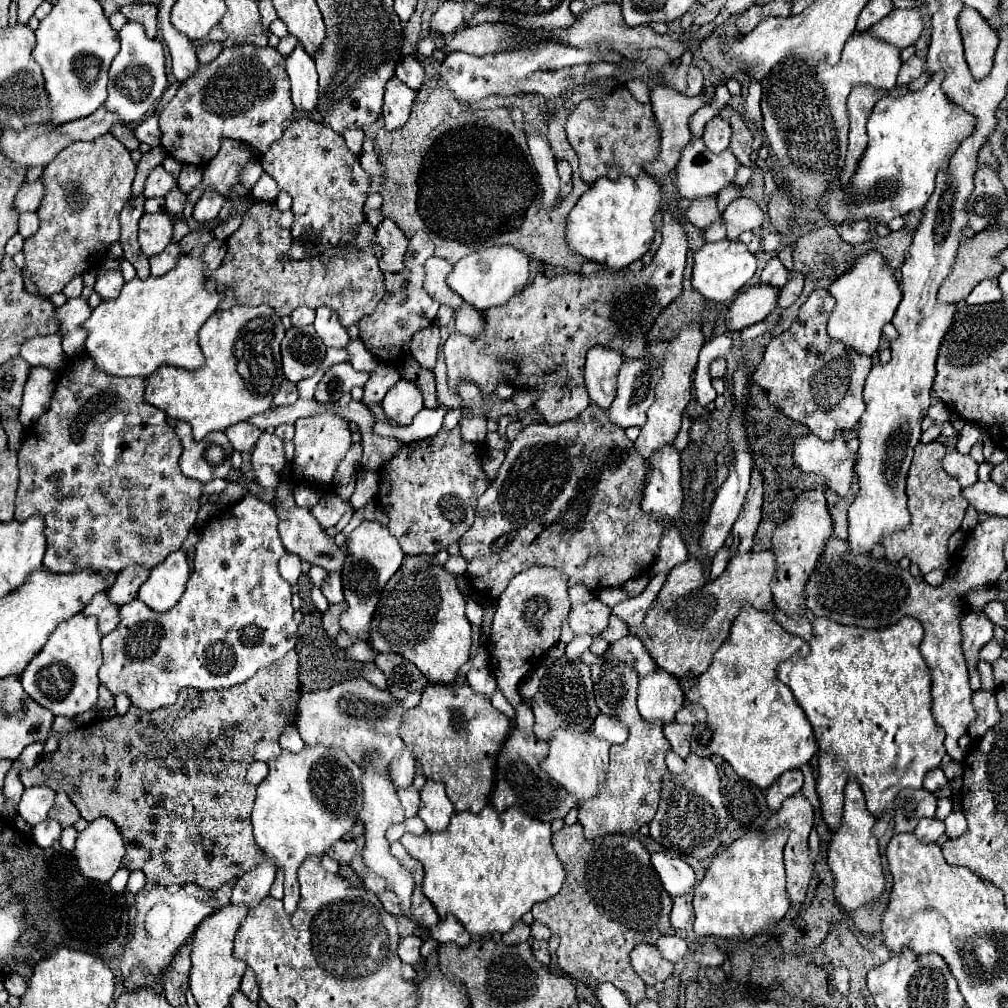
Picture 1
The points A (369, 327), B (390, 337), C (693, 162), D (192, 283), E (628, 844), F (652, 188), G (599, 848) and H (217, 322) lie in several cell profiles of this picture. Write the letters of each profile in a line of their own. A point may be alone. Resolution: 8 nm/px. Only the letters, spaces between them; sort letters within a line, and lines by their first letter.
A B
C
D
E G
F
H

